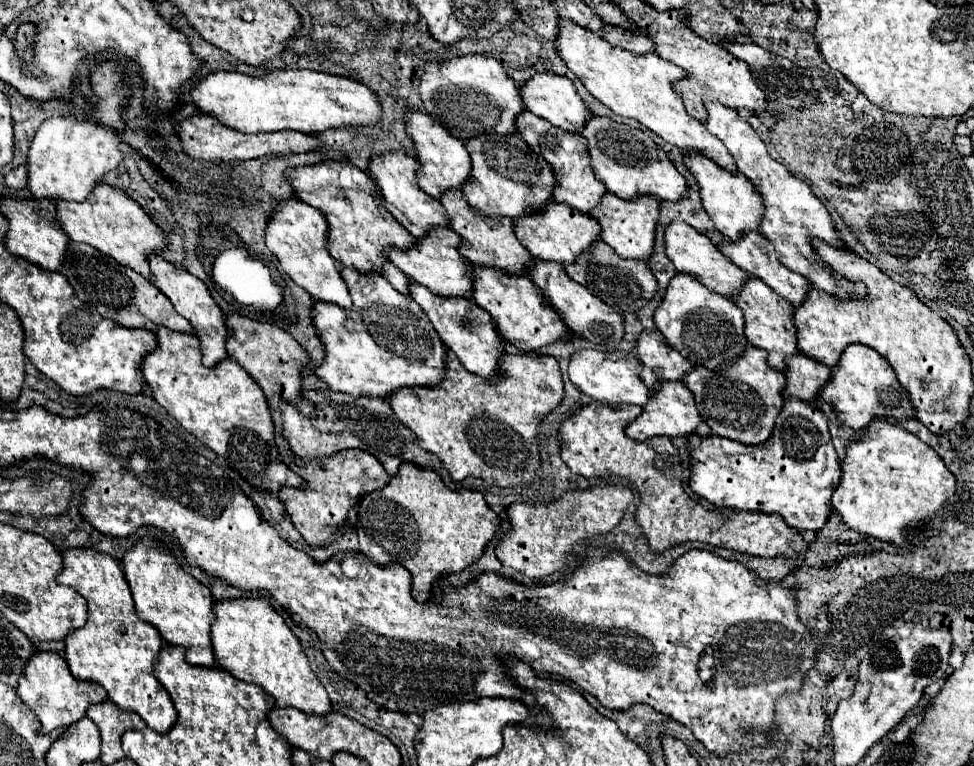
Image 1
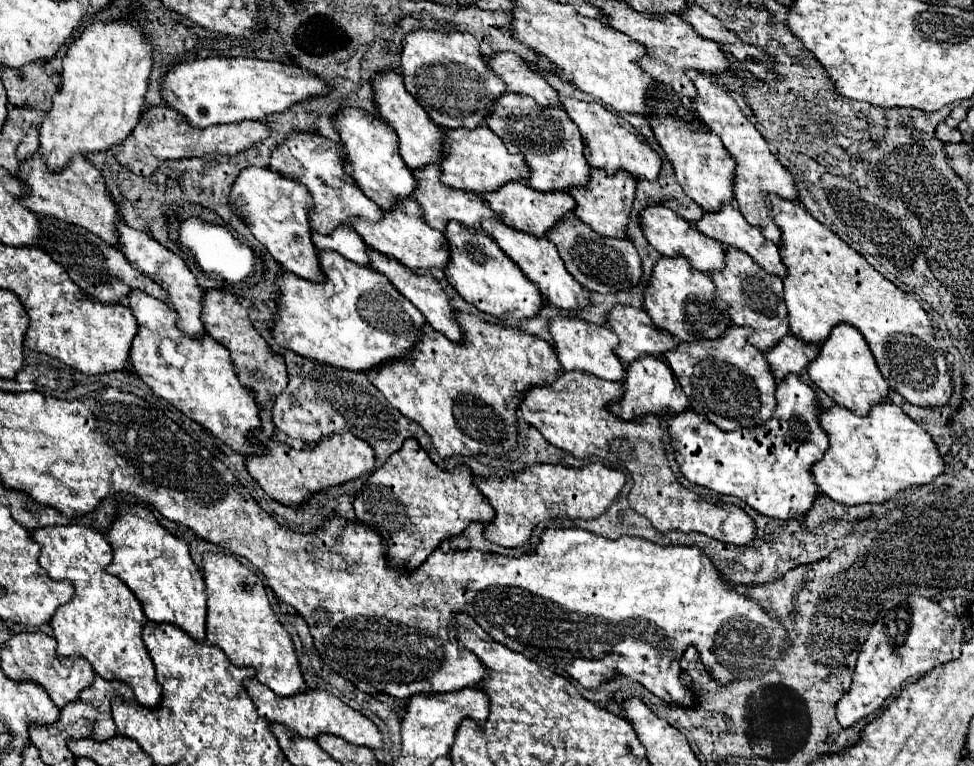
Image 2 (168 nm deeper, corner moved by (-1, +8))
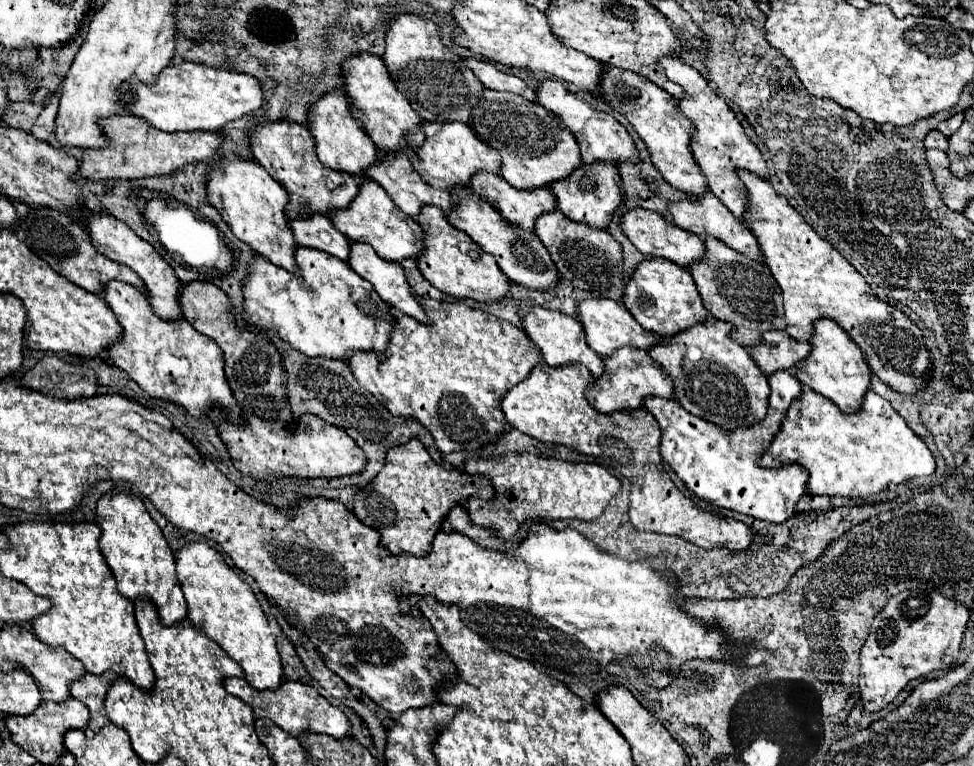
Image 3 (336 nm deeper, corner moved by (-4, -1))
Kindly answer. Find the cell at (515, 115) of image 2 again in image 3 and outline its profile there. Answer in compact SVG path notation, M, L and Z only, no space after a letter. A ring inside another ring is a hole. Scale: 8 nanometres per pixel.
M483 91L477 107L473 107L471 127L485 143L501 153L501 177L517 189L549 187L555 181L565 181L583 165L577 139L565 123L539 103L531 103L513 93Z

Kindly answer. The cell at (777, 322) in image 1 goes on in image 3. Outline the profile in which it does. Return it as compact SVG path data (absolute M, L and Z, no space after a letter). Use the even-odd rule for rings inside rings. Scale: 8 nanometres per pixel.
M707 237L705 245L705 259L691 267L691 275L699 287L705 309L709 309L709 313L719 321L731 323L735 327L733 339L745 349L761 343L763 333L767 331L783 331L787 327L783 295L769 267L763 261L745 259L745 255L733 251L719 239Z

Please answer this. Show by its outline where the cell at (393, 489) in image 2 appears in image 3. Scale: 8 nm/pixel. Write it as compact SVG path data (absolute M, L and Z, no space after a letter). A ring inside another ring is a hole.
M411 439L389 451L381 473L355 495L353 513L361 523L379 531L381 545L391 555L411 553L415 557L425 557L451 509L455 505L465 505L469 497L491 501L493 489L485 479L473 479L473 475L447 467L447 463L433 463L423 443Z

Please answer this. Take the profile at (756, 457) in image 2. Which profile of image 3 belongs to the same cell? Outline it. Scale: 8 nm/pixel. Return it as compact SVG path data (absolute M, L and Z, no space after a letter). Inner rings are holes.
M777 371L777 375L769 375L771 395L769 395L769 411L767 417L761 421L761 425L753 425L749 429L741 429L735 433L719 431L713 423L705 419L697 419L695 415L689 415L679 403L669 403L669 399L649 399L645 403L645 409L655 415L659 427L661 427L661 457L671 465L671 469L677 473L677 477L701 499L715 503L717 507L731 509L737 513L751 515L755 519L763 519L769 523L785 523L795 515L795 505L799 499L807 493L807 471L801 465L783 465L779 469L763 469L759 467L759 459L763 457L763 451L769 449L769 443L773 443L777 431L781 429L781 423L785 419L787 409L791 403L801 395L801 383L795 375L789 371Z

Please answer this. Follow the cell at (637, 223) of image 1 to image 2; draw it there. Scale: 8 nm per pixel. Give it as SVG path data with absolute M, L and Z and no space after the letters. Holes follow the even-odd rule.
M590 168L590 182L586 186L574 186L574 190L570 190L570 196L576 200L574 214L584 224L588 224L594 232L598 232L602 236L620 238L626 234L628 212L632 208L634 190L636 190L636 180L630 178L630 174L618 172L618 174L608 176L608 174L602 174L602 170Z

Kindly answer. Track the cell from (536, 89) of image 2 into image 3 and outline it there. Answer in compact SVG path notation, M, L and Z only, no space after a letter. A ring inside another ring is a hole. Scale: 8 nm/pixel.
M465 59L465 65L477 75L477 79L487 87L487 89L493 89L493 91L511 91L515 95L521 95L529 101L537 101L537 93L519 77L515 75L509 75L507 71L503 69L497 69L495 65L487 63L487 61L479 61L479 59Z

